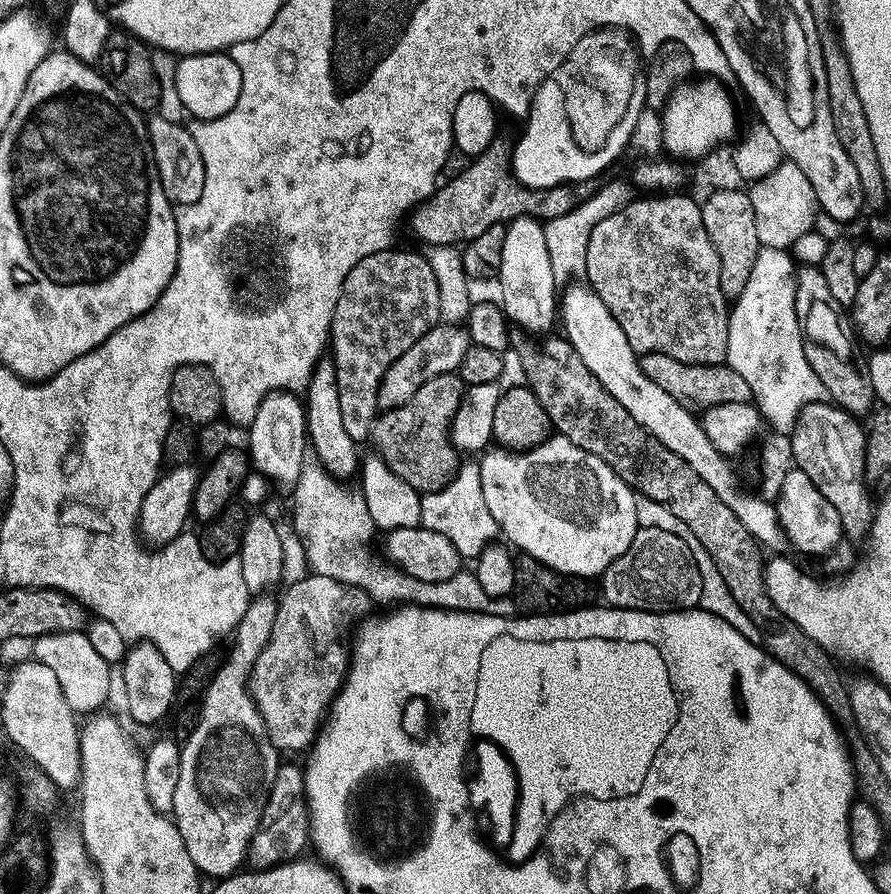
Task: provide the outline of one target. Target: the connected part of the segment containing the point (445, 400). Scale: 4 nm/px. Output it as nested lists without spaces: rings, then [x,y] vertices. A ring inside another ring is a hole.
[[[447,372],[438,378],[430,378],[410,402],[397,408],[381,411],[372,425],[370,444],[373,444],[375,455],[384,459],[386,466],[402,482],[414,486],[421,494],[437,492],[444,488],[456,474],[462,460],[458,450],[452,445],[452,419],[462,402],[466,385],[464,379],[456,372]]]

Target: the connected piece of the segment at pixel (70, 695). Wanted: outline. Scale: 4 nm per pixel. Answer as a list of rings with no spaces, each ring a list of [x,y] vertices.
[[[83,631],[55,632],[54,634],[35,637],[31,644],[31,655],[35,659],[41,660],[46,666],[50,666],[50,671],[54,673],[54,678],[58,678],[58,686],[62,686],[62,694],[68,705],[72,707],[72,711],[77,714],[83,714],[83,712],[88,712],[84,714],[95,713],[99,709],[96,707],[108,696],[108,687],[112,684],[112,676],[108,673],[111,672],[109,664],[95,652],[94,646],[90,646],[88,635]]]

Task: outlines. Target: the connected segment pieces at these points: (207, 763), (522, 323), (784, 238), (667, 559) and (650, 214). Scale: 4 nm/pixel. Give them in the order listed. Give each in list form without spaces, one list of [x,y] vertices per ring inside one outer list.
[[[268,598],[249,599],[246,614],[242,614],[242,622],[238,622],[234,630],[236,641],[228,652],[228,661],[213,674],[208,689],[207,684],[203,689],[204,705],[200,708],[196,729],[189,734],[188,741],[183,741],[180,750],[181,769],[170,816],[182,834],[182,842],[186,842],[186,850],[197,872],[205,877],[234,876],[245,867],[248,847],[252,836],[261,827],[264,803],[282,763],[281,753],[270,742],[268,727],[248,694],[248,677],[252,675],[254,662],[269,641],[270,630],[274,630],[277,601],[264,599]]]
[[[520,216],[507,225],[506,242],[502,242],[499,280],[499,299],[504,314],[517,329],[523,329],[528,334],[553,331],[552,323],[558,320],[558,281],[550,266],[550,250],[546,250],[546,234],[541,221],[532,216]]]
[[[783,161],[768,176],[753,181],[748,188],[748,197],[754,209],[754,220],[761,247],[789,249],[802,234],[813,231],[816,224],[818,205],[813,187],[798,164]]]
[[[637,527],[630,555],[621,559],[614,570],[603,573],[604,592],[608,595],[607,603],[613,608],[641,608],[643,612],[671,612],[694,608],[699,605],[702,594],[702,578],[694,554],[686,550],[686,545],[676,536],[666,534],[663,530]]]
[[[652,194],[649,200],[629,199],[624,207],[619,208],[614,214],[602,218],[598,226],[590,234],[590,242],[586,246],[586,270],[584,276],[589,288],[592,288],[602,298],[606,310],[618,322],[622,334],[626,334],[626,342],[637,354],[645,352],[657,352],[666,354],[670,358],[678,358],[678,362],[690,362],[691,364],[723,364],[728,358],[728,314],[730,311],[729,297],[720,289],[720,263],[718,262],[718,250],[714,250],[714,242],[710,242],[710,234],[706,234],[706,226],[702,222],[700,204],[692,201],[688,196],[676,196],[680,194]]]

